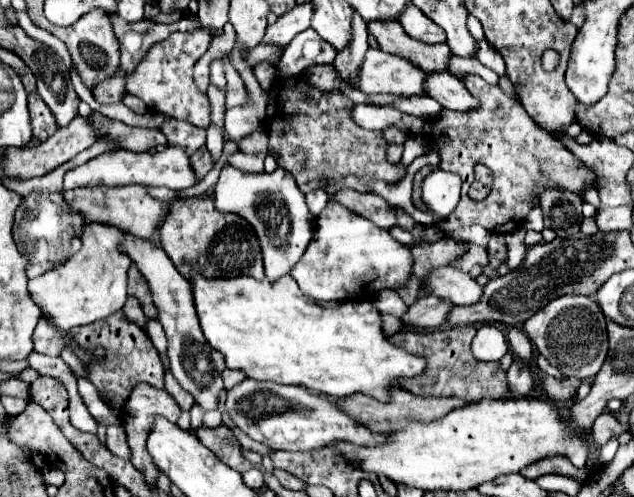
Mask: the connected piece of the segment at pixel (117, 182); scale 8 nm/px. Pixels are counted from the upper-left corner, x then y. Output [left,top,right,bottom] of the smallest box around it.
[63,147,199,191]

